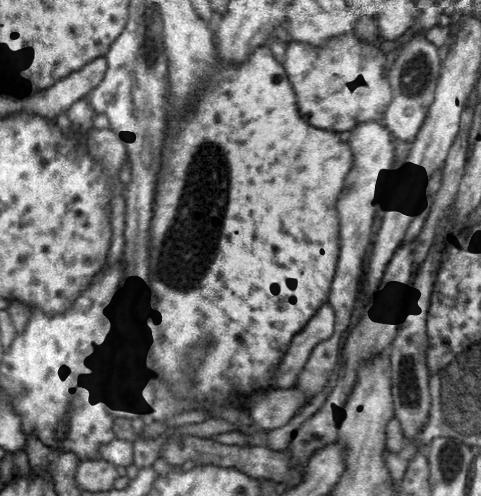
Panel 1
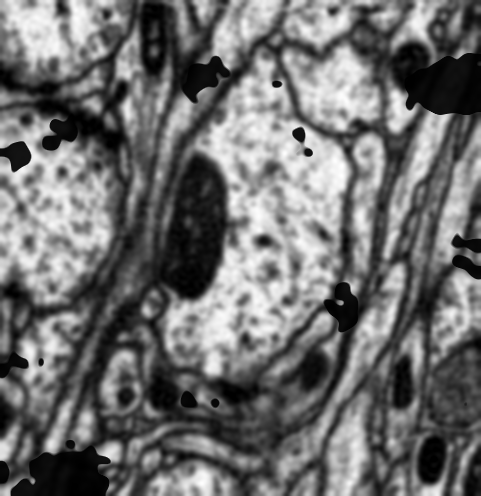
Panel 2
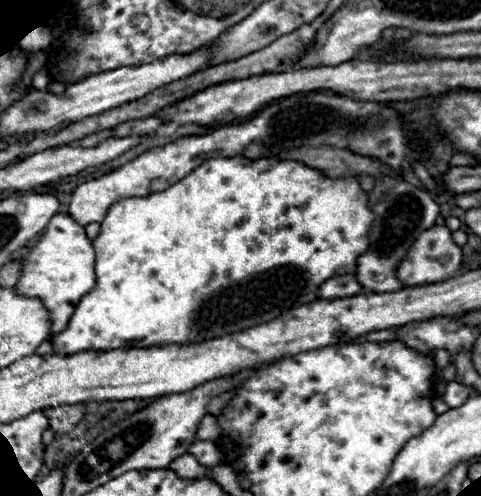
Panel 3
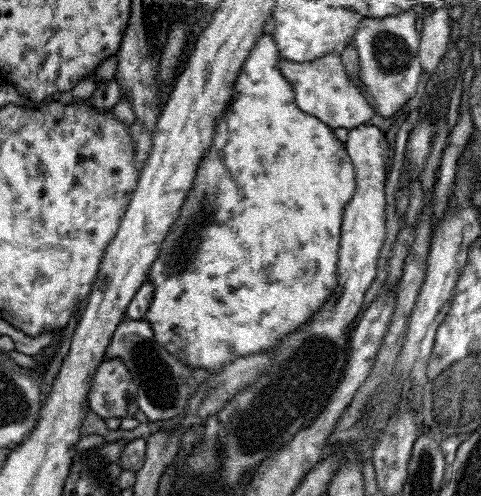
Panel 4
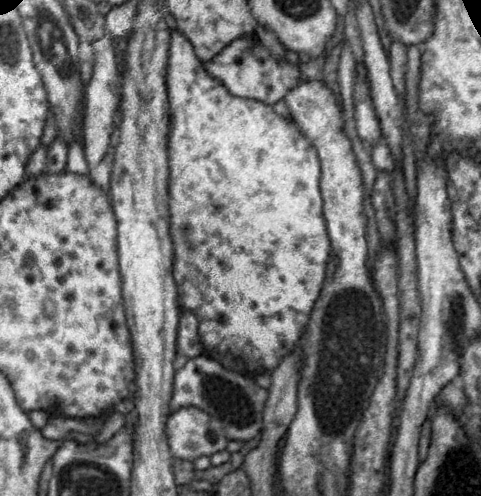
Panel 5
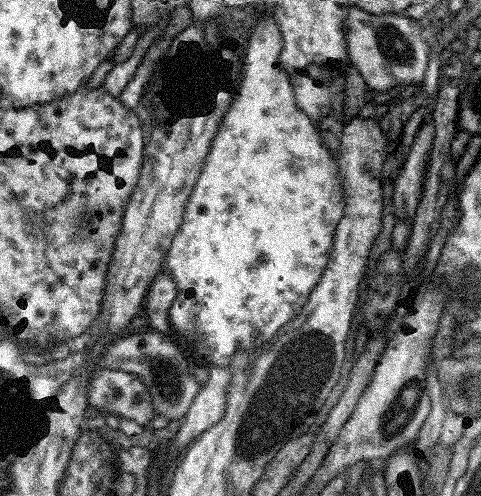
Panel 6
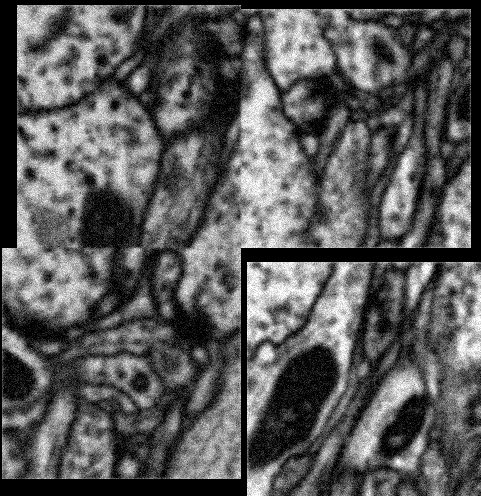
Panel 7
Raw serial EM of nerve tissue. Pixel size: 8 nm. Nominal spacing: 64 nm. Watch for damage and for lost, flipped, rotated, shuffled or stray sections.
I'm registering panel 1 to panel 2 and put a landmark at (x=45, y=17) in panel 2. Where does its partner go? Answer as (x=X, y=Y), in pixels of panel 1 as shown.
(x=32, y=17)

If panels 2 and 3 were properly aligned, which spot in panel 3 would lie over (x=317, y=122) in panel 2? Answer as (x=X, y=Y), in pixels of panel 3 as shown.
(x=91, y=264)

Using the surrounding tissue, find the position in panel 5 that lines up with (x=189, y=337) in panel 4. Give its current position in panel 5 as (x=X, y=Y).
(x=247, y=353)

